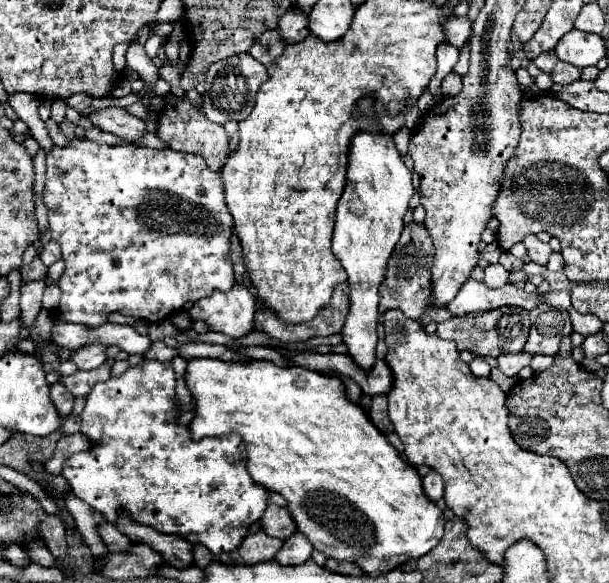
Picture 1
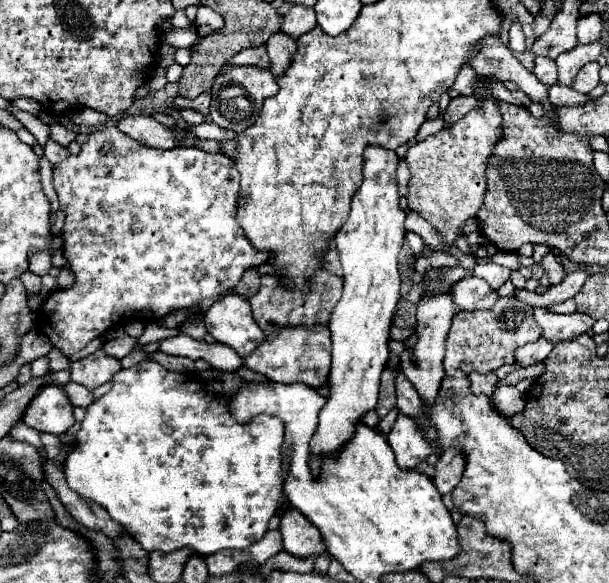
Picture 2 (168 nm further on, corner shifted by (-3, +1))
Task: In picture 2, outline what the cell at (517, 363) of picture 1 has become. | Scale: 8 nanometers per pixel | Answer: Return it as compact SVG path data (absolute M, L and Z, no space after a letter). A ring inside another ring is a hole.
M538 338L532 344L526 344L522 348L516 350L516 362L520 362L522 366L532 366L536 362L544 362L548 358L548 354L552 352L554 344L550 340Z

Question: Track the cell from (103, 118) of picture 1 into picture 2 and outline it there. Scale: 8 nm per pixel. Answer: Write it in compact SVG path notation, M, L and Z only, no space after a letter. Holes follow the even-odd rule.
M126 116L118 122L118 128L136 138L138 142L146 144L146 146L152 146L152 148L178 148L182 146L182 142L176 138L176 134L162 126L160 122L156 122L152 116Z

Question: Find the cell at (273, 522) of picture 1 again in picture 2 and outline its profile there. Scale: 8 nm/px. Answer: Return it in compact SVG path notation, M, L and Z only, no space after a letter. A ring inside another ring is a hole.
M296 508L282 516L280 532L284 538L284 550L296 558L316 558L320 554L328 554L324 540L320 540L320 532L316 532L314 524L308 522L306 516L302 516Z

